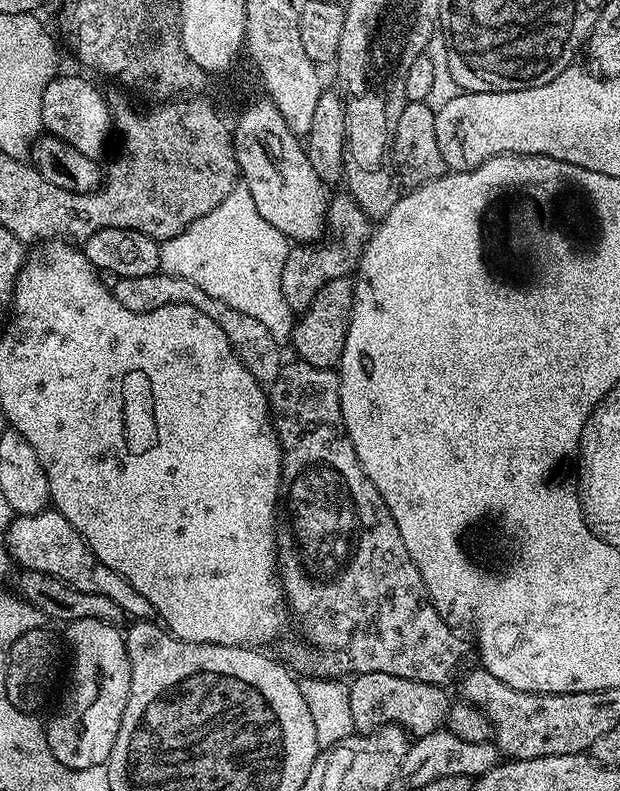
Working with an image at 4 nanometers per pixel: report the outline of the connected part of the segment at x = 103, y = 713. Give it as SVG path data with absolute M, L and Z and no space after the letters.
M78 618L67 621L64 636L72 647L72 685L60 704L60 709L46 720L48 745L54 758L67 768L89 768L107 765L108 755L114 750L118 730L122 726L122 714L130 694L130 658L126 654L124 632L117 625L98 622L94 618Z

